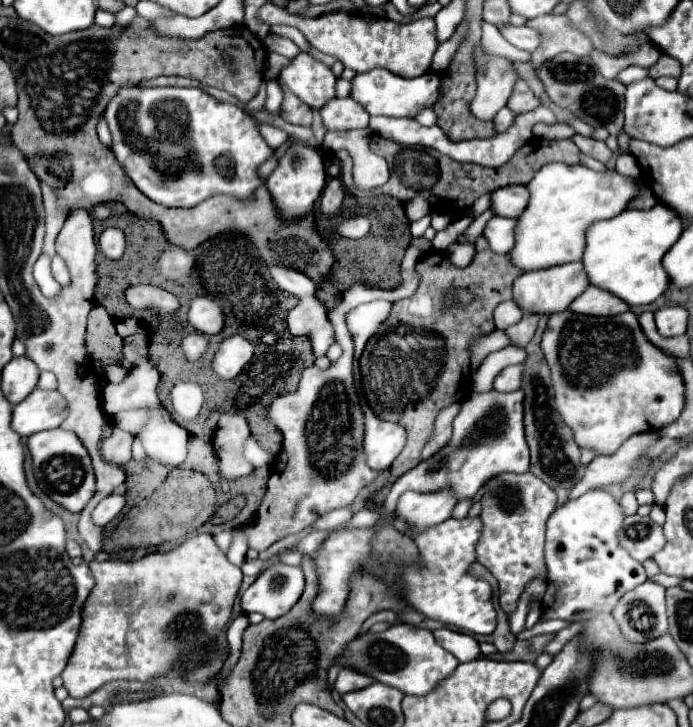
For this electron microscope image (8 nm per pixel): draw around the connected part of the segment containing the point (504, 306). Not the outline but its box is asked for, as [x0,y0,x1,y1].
[495,301,523,330]

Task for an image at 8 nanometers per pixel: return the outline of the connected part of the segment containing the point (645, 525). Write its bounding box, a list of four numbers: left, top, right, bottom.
[619,515,667,561]

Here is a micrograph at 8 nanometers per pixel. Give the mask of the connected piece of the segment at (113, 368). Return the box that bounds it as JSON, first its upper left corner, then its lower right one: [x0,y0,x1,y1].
[103,365,127,384]

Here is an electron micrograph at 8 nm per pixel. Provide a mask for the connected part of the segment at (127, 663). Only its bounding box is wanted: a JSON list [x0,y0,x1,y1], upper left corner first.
[61,531,243,697]

